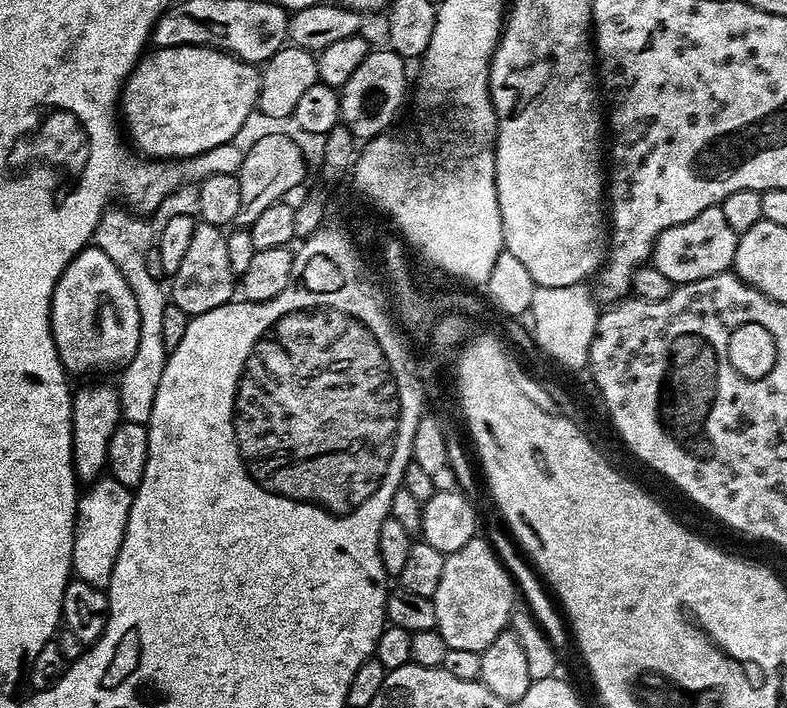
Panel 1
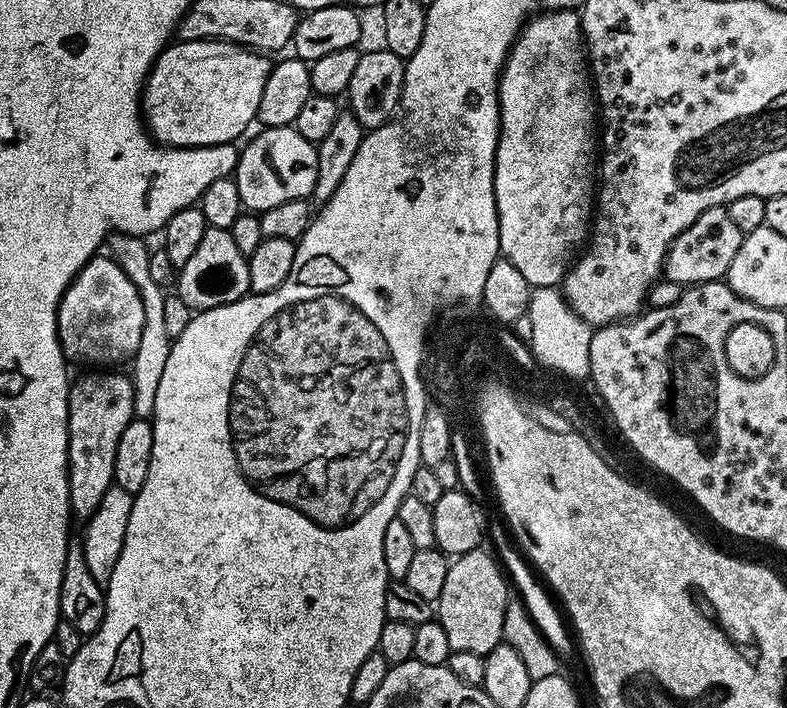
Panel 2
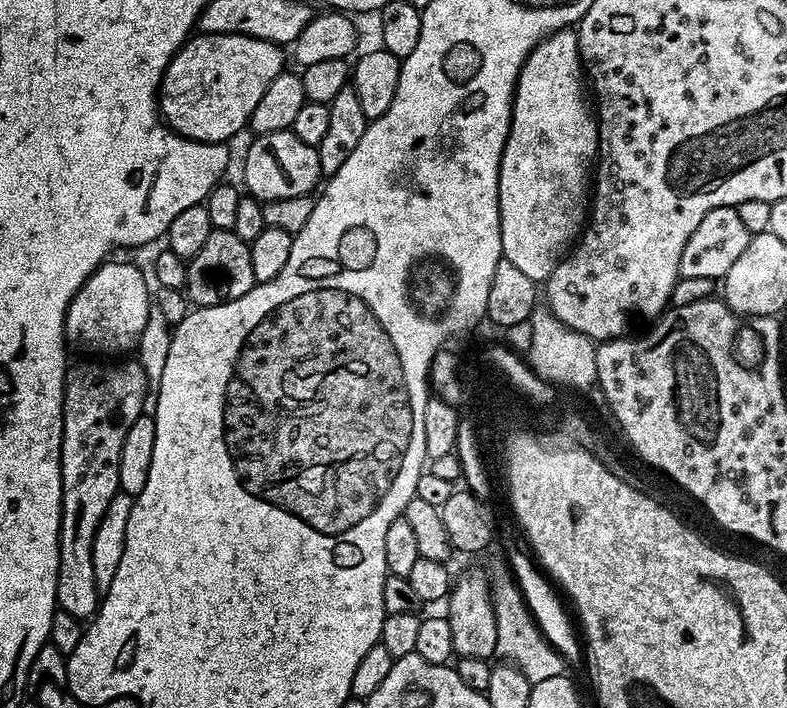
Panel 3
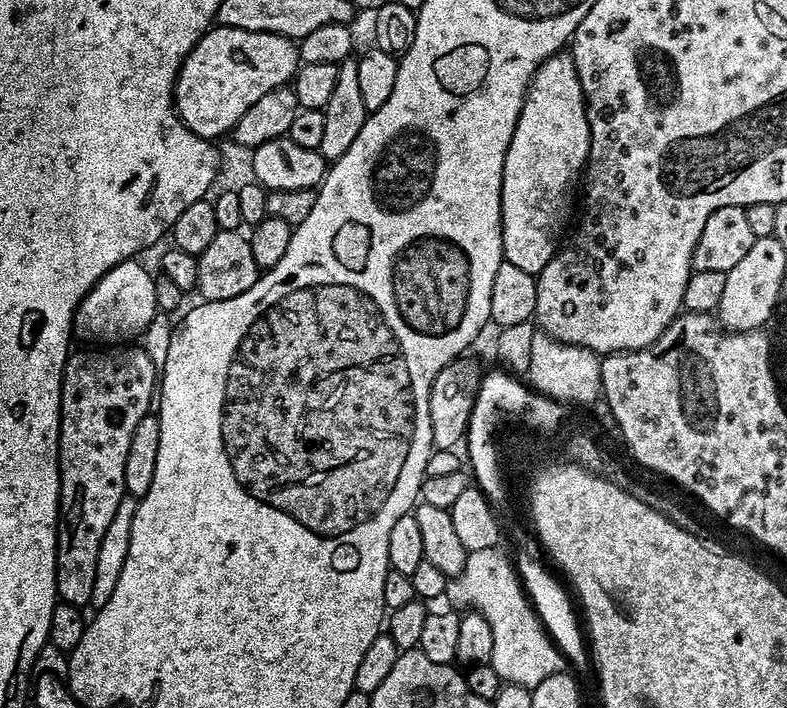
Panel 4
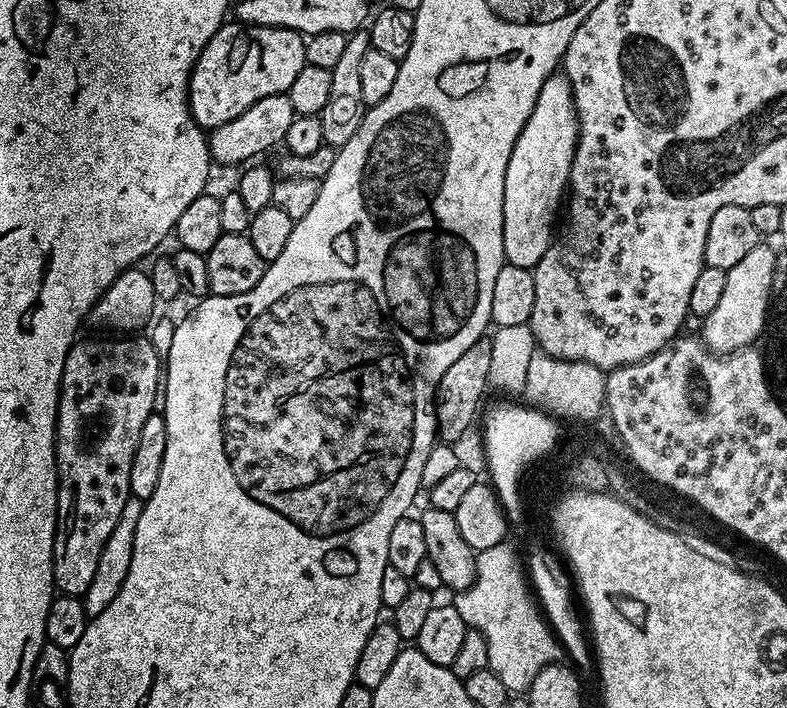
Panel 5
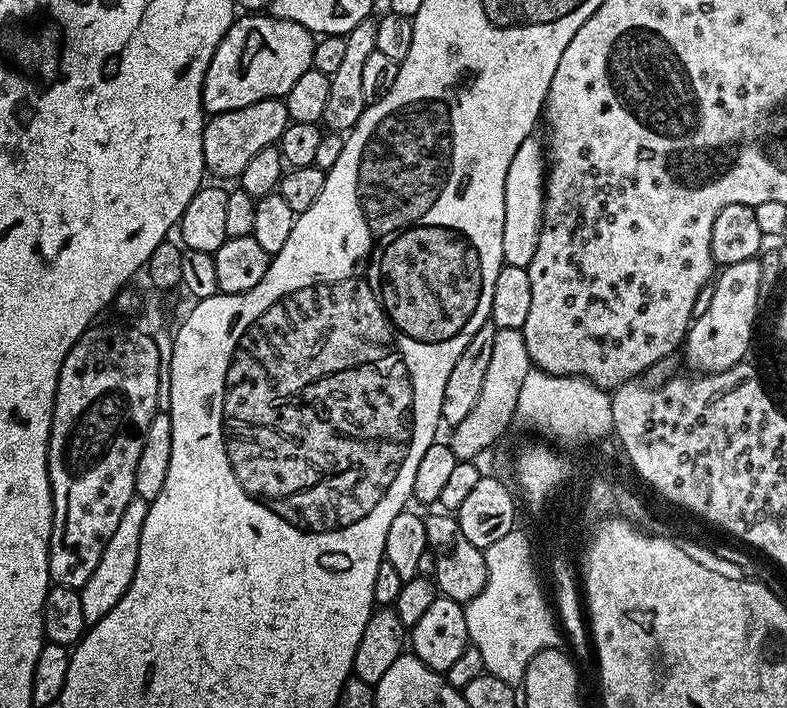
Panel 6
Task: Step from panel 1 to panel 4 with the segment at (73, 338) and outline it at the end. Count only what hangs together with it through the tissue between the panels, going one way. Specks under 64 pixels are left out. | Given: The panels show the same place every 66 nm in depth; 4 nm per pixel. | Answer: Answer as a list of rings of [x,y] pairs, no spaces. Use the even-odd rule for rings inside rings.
[[[139,259],[124,260],[118,266],[106,273],[82,298],[76,308],[74,332],[77,337],[84,340],[96,340],[100,346],[116,346],[121,342],[132,342],[135,338],[143,337],[144,332],[158,313],[154,286],[156,276],[148,273],[140,265]]]

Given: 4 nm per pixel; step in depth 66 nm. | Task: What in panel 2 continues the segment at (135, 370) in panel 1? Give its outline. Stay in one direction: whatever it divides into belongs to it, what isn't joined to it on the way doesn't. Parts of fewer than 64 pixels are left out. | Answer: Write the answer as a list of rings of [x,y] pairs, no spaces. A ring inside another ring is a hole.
[[[113,233],[109,237],[109,253],[120,269],[134,282],[142,298],[143,328],[138,350],[135,352],[130,369],[132,384],[135,387],[135,412],[139,419],[151,419],[154,410],[154,401],[158,394],[159,379],[166,368],[169,357],[171,340],[163,321],[163,307],[165,305],[165,289],[151,280],[149,254],[150,248],[143,237]]]

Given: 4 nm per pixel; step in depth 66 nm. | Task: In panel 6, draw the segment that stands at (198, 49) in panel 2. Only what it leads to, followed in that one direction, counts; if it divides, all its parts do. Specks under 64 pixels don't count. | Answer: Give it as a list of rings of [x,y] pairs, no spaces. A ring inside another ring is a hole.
[[[244,14],[233,20],[222,42],[218,42],[210,66],[206,66],[202,86],[205,113],[229,112],[254,102],[287,97],[290,86],[312,67],[316,42],[317,37],[306,26],[278,20],[271,14]]]

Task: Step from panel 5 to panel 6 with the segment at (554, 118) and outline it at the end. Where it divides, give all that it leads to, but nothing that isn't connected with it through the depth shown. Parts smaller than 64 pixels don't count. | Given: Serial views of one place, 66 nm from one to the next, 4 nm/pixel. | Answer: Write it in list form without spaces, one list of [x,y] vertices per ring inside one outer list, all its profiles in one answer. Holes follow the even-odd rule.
[[[529,138],[518,146],[518,154],[506,170],[504,191],[504,221],[502,222],[502,254],[504,263],[527,268],[538,250],[540,227],[544,224],[544,186],[546,183],[546,148],[536,138]]]

